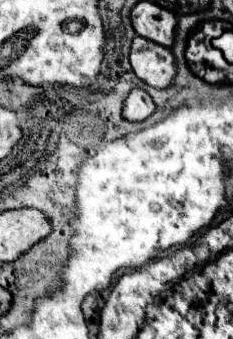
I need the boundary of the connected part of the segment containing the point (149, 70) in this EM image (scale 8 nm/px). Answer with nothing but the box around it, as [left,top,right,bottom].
[131,35,177,89]

